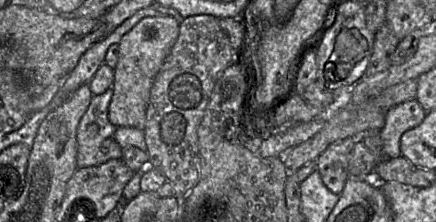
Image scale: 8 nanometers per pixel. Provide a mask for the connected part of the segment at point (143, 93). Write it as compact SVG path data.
M145 17L121 39L114 69L113 96L108 109L109 121L116 127L145 129L153 82L178 38L179 29L180 23L174 17Z

